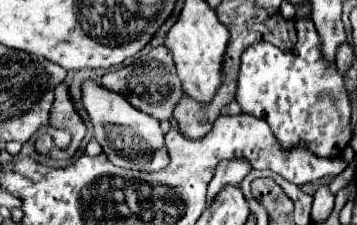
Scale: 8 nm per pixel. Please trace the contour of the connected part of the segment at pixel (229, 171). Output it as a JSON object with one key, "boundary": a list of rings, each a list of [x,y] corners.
{"boundary":[[[236,158],[236,160],[222,160],[216,168],[216,174],[212,178],[212,182],[208,184],[208,202],[226,186],[226,184],[234,184],[238,186],[242,182],[242,178],[252,170],[250,162],[246,158]]]}

